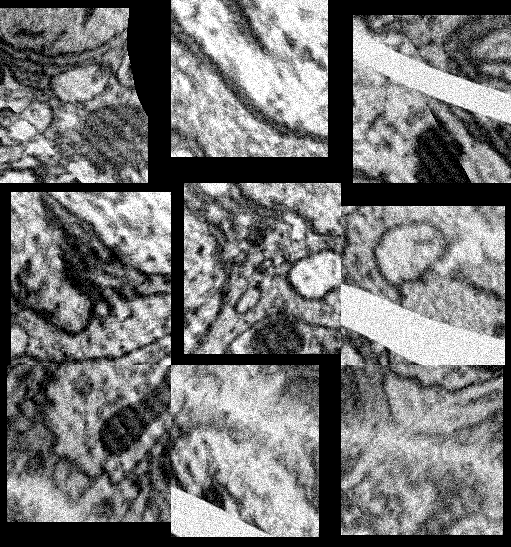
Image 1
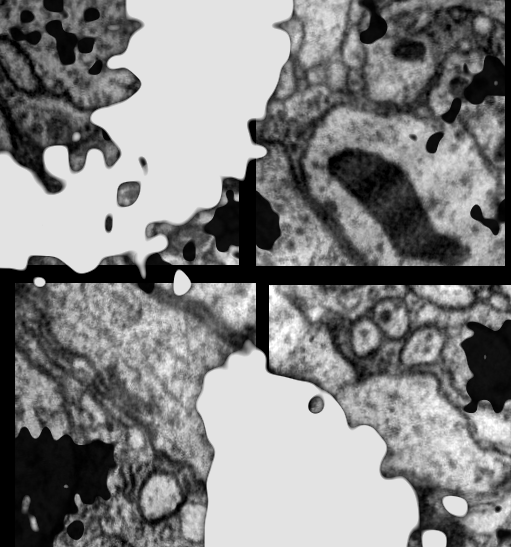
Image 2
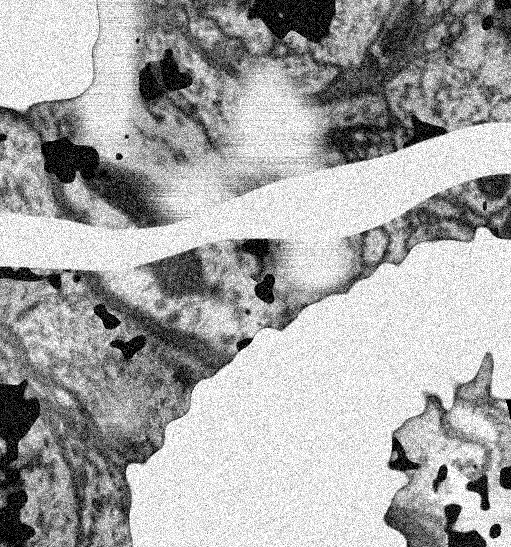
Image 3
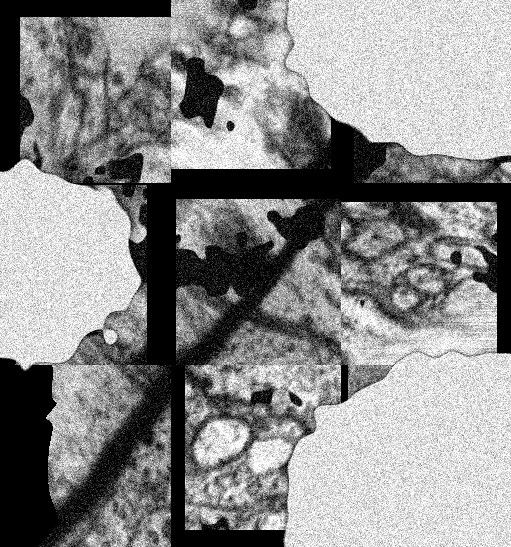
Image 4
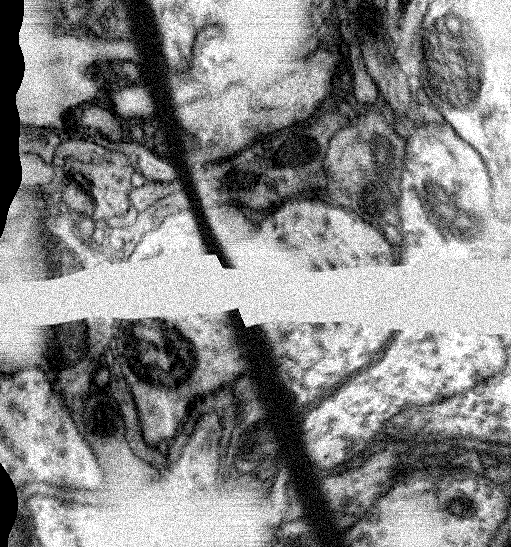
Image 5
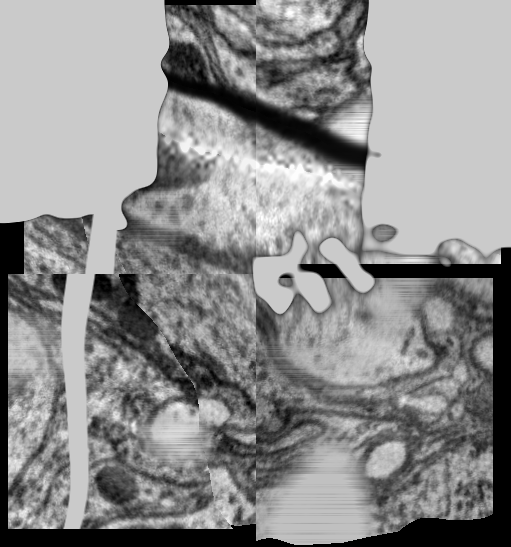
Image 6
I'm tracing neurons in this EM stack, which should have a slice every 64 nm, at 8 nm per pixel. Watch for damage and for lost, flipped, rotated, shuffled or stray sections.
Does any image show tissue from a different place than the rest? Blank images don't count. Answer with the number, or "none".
5

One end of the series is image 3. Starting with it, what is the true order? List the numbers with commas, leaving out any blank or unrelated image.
3, 2, 4, 6, 1

